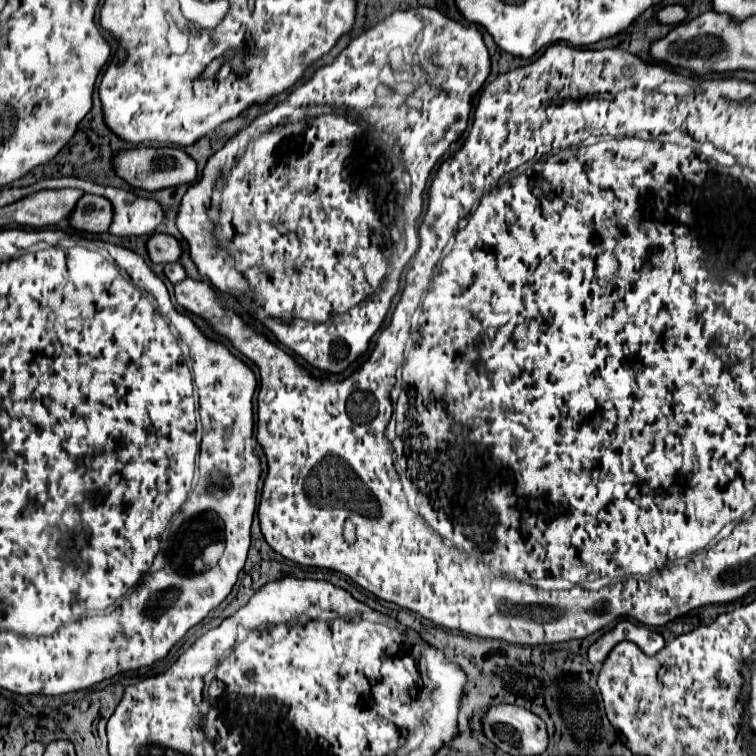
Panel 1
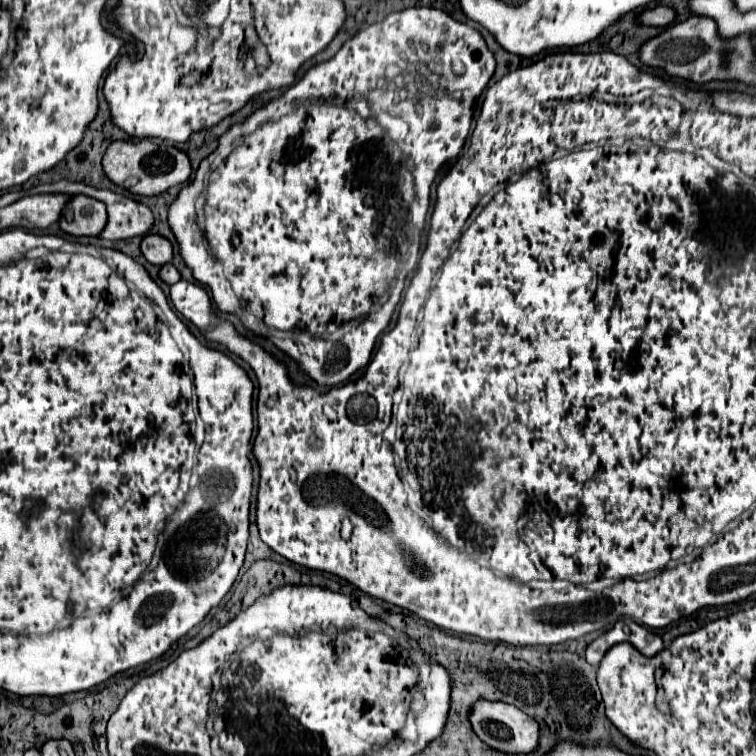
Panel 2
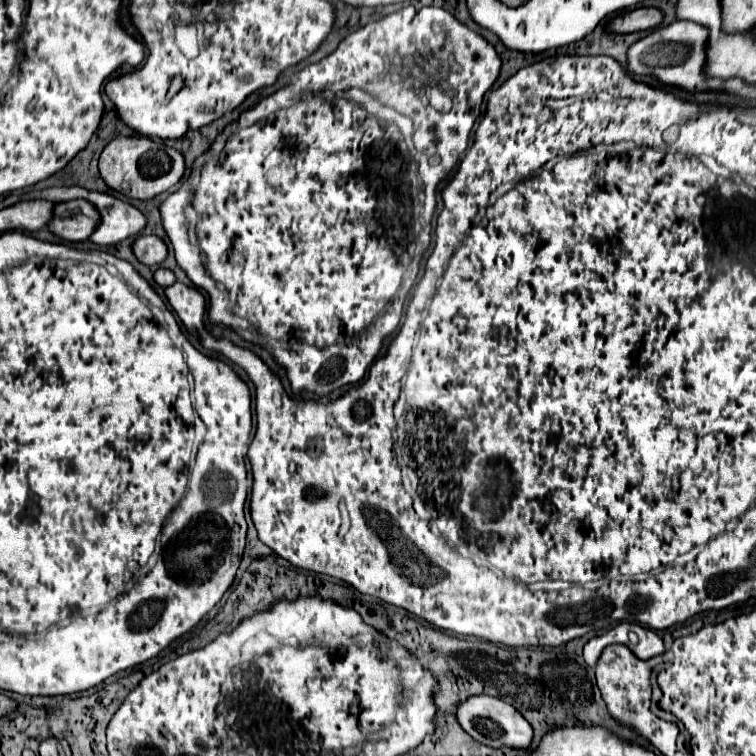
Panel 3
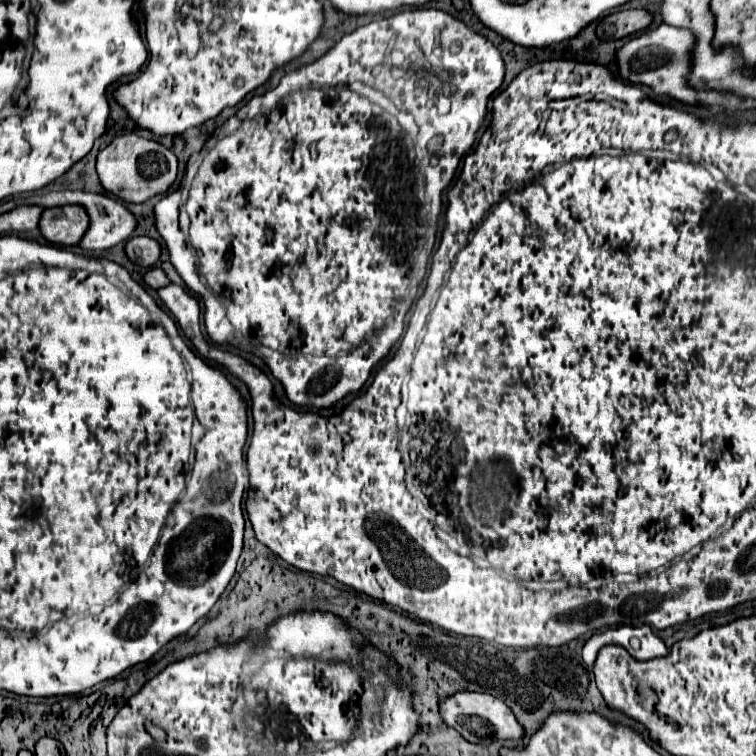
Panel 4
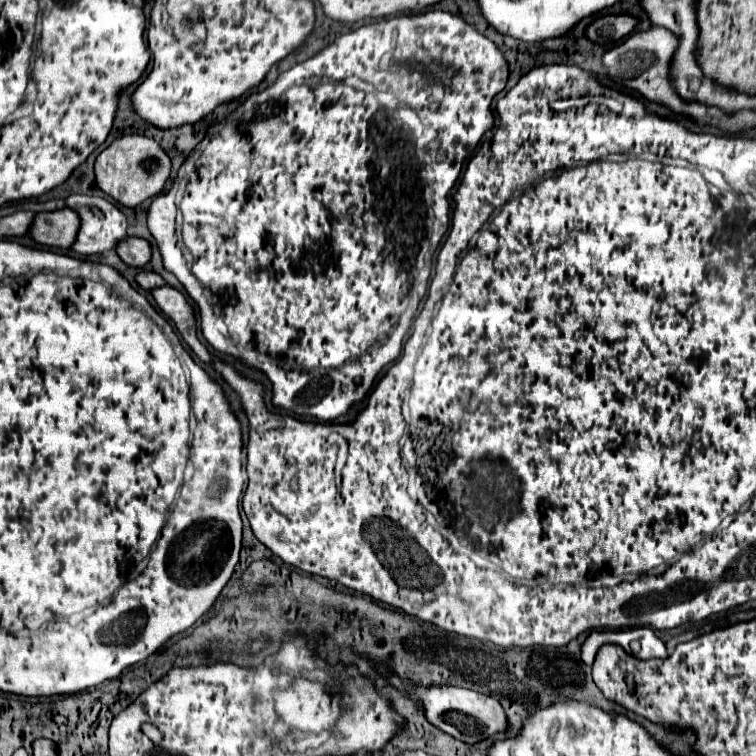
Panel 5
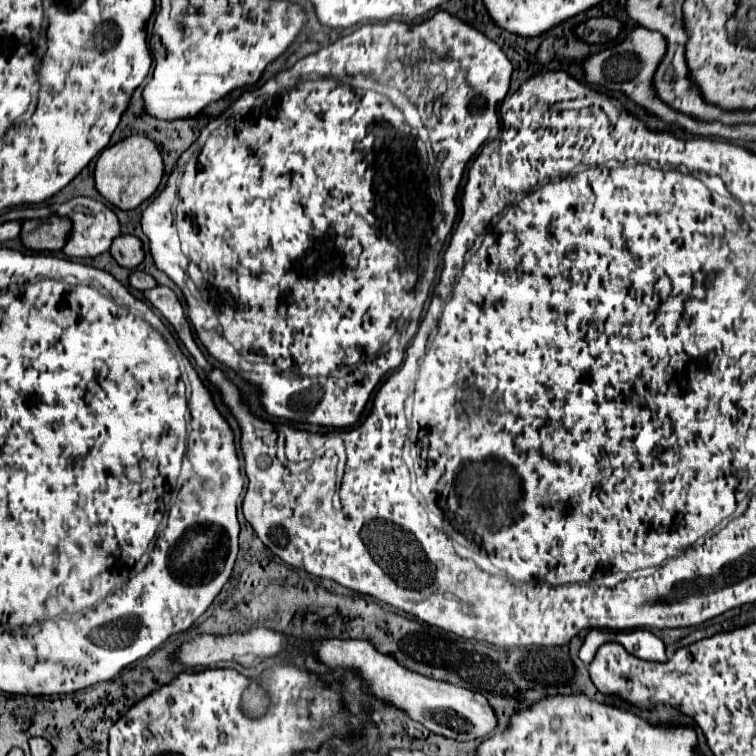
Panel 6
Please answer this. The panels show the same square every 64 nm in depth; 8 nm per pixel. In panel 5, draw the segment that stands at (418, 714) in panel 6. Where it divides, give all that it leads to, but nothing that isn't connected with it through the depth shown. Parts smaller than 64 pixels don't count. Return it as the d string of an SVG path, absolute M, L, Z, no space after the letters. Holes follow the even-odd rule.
M378 666L378 670L388 676L388 680L390 680L392 686L396 686L398 690L408 692L414 698L418 698L418 700L424 702L428 722L432 722L436 728L444 730L446 734L450 734L450 736L454 736L454 738L458 738L462 742L476 744L480 740L494 738L496 734L506 732L510 728L502 704L496 698L492 698L492 696L480 694L480 692L474 692L474 690L456 688L456 686L432 686L432 688L424 688L424 686L416 686L416 684L412 684L408 680L402 682L398 676L386 672L382 666Z

